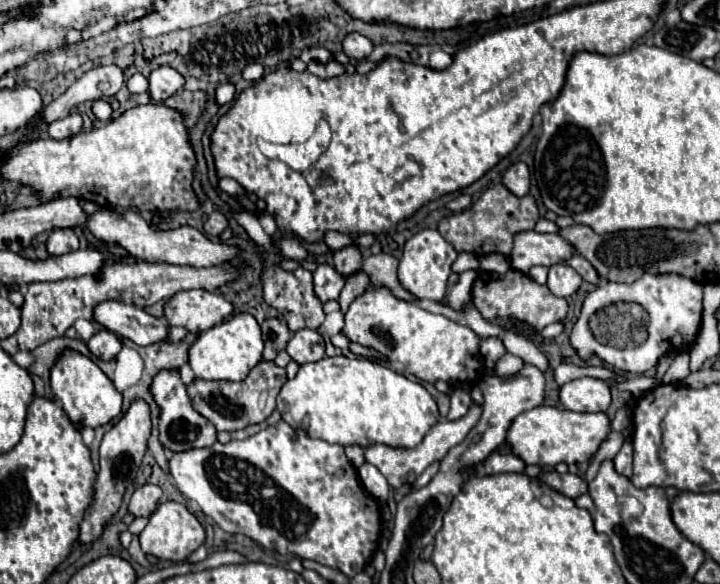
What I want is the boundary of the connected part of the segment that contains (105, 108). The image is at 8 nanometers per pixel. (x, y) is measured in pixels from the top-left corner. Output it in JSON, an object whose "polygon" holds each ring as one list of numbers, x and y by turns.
{"polygon":[[96,99,96,101,92,103,92,113,94,113,100,121,108,121,110,115,112,115,112,107,110,107,108,101,104,101,104,99]]}

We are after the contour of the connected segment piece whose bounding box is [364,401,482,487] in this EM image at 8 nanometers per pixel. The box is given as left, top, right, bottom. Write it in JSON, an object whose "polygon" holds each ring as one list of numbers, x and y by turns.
{"polygon":[[472,401,470,409,468,409,468,413,466,413,464,417,460,417,460,419,456,419,456,421,448,421,448,419,438,421,438,423,428,431,428,435,424,437,424,441,422,441,420,445,416,445,416,447,412,447,412,449,396,449,396,447,386,447,386,445,374,445,374,447,368,447,368,449,364,451,366,461,372,463,372,465,386,477,386,481,388,481,392,487,402,487,402,485,406,485,406,483,412,483,430,463,442,461,444,455,446,455,454,445,462,443,462,441,466,439,468,431,478,423,480,415,482,415,482,405,478,405,478,403]]}

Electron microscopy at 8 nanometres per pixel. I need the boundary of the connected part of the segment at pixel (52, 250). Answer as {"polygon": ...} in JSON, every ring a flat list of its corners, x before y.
{"polygon":[[54,229,46,245,50,255,66,255,70,251,76,251,80,247,80,241,74,229]]}

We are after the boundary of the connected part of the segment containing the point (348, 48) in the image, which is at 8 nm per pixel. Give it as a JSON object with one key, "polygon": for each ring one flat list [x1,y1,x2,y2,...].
{"polygon":[[350,33,342,41,342,51,354,61,364,61,372,53,372,49,374,49,374,45,370,43,370,39,366,39,364,35,358,35,358,33]]}

